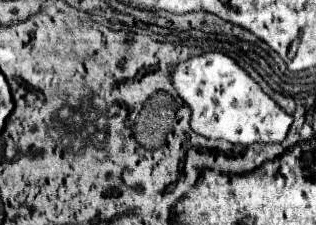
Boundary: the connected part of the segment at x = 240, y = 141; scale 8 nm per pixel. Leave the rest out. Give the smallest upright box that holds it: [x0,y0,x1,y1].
[173,53,293,145]

